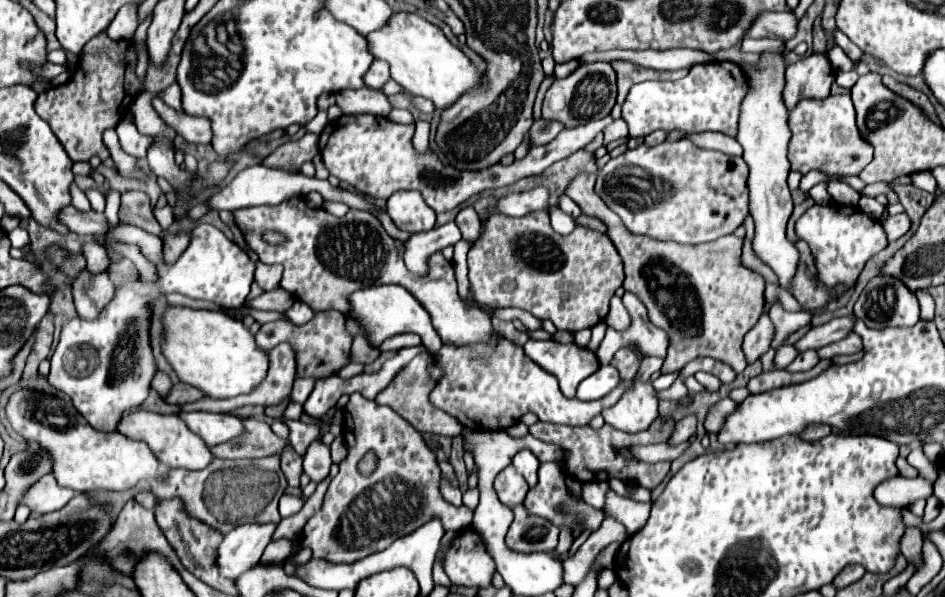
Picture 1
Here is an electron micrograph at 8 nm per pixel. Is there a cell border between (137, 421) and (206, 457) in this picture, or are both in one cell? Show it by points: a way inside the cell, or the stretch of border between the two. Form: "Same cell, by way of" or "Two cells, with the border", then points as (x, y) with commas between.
Same cell, by way of (194, 459)

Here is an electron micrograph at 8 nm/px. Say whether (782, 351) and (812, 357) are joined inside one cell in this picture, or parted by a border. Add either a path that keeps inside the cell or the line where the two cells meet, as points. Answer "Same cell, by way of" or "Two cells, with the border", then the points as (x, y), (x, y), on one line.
Two cells, with the border (786, 369), (786, 366), (789, 366), (796, 359), (796, 356), (798, 356), (798, 354), (800, 353)

